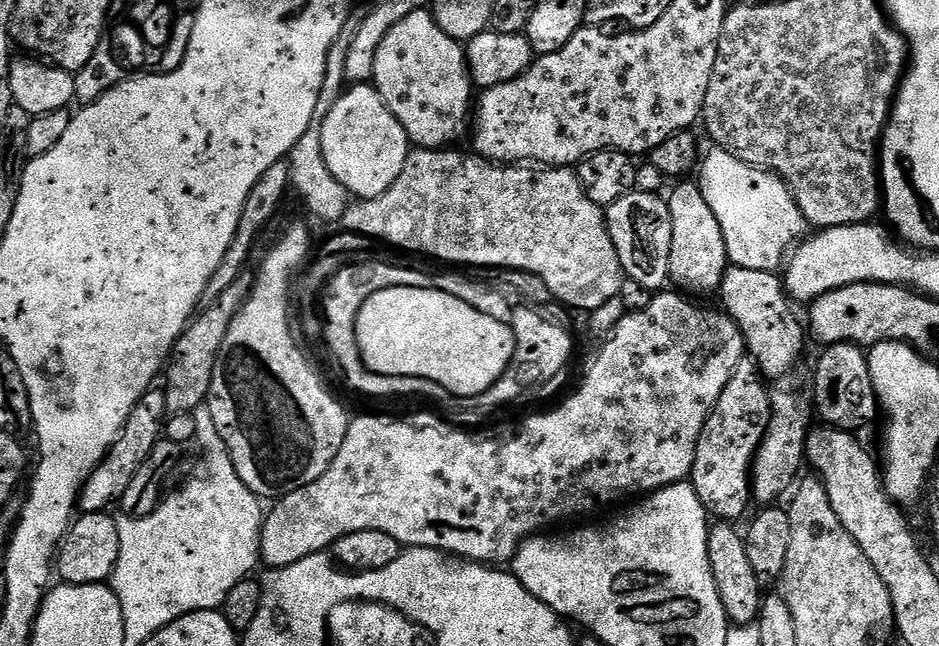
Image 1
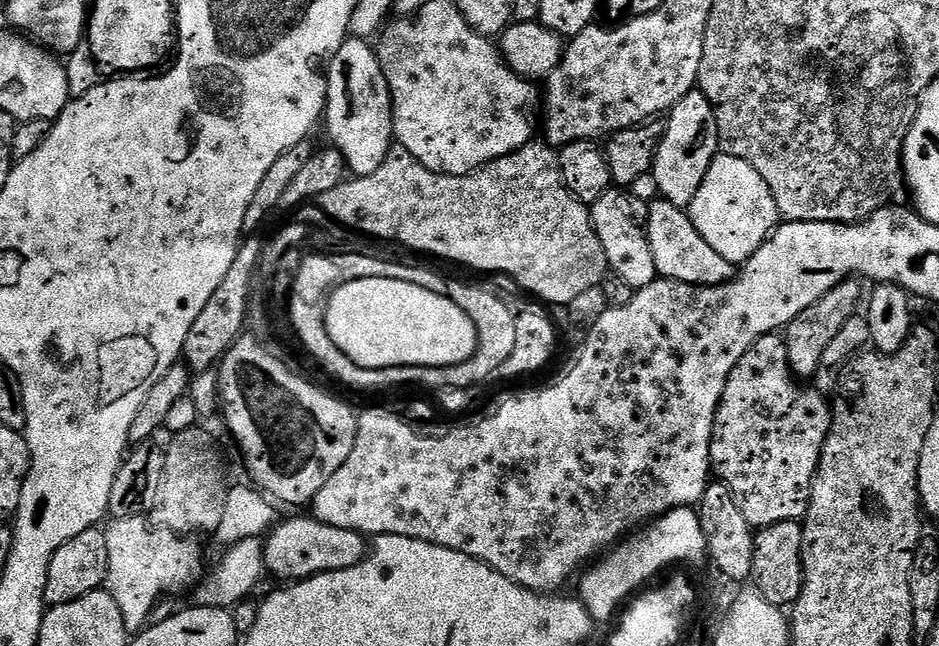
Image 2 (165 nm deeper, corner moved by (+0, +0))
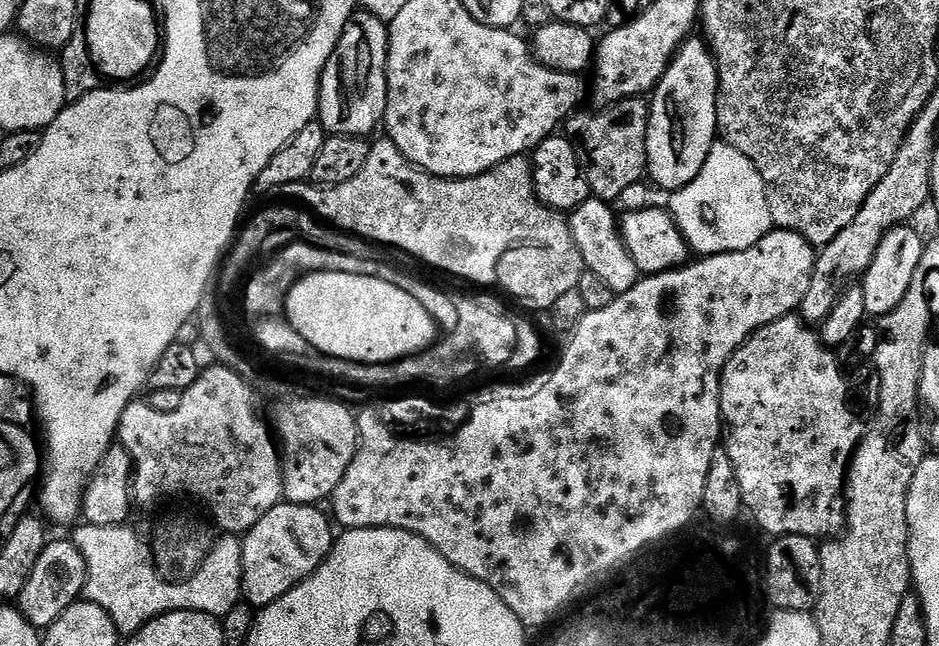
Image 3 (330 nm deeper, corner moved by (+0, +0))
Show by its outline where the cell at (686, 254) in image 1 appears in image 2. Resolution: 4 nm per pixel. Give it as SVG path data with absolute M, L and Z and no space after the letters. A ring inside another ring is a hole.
M699 90L686 93L667 113L664 137L660 139L652 163L651 174L654 182L658 182L660 196L674 206L687 209L694 194L698 194L698 186L702 186L702 178L706 178L706 170L710 170L719 152L720 135L710 102Z

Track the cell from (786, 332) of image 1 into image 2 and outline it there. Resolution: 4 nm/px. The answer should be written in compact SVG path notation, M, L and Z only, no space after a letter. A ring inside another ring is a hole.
M657 198L648 204L647 230L657 277L705 288L729 283L738 271L737 265L726 262L726 258L722 258L722 254L718 254L718 250L714 250L710 242L698 234L687 211L674 206L669 200Z

